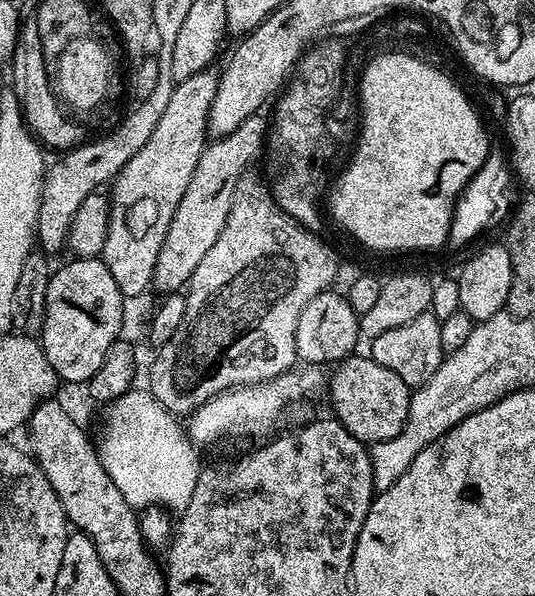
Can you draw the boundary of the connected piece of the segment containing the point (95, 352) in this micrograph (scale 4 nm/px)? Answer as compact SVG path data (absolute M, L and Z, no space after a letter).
M100 257L69 259L61 270L54 272L47 287L47 311L39 334L51 367L58 378L65 381L88 383L99 371L111 343L122 336L121 304L123 298L111 271L107 271Z

